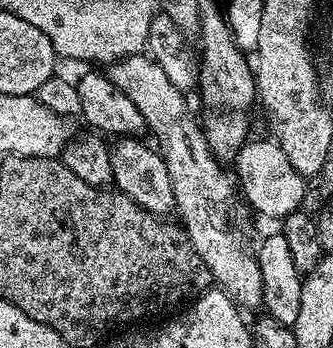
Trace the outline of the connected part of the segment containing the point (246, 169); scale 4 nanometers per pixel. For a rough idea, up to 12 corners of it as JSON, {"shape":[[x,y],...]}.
{"shape":[[248,139],[237,188],[275,222],[304,207],[308,181],[274,139]]}

